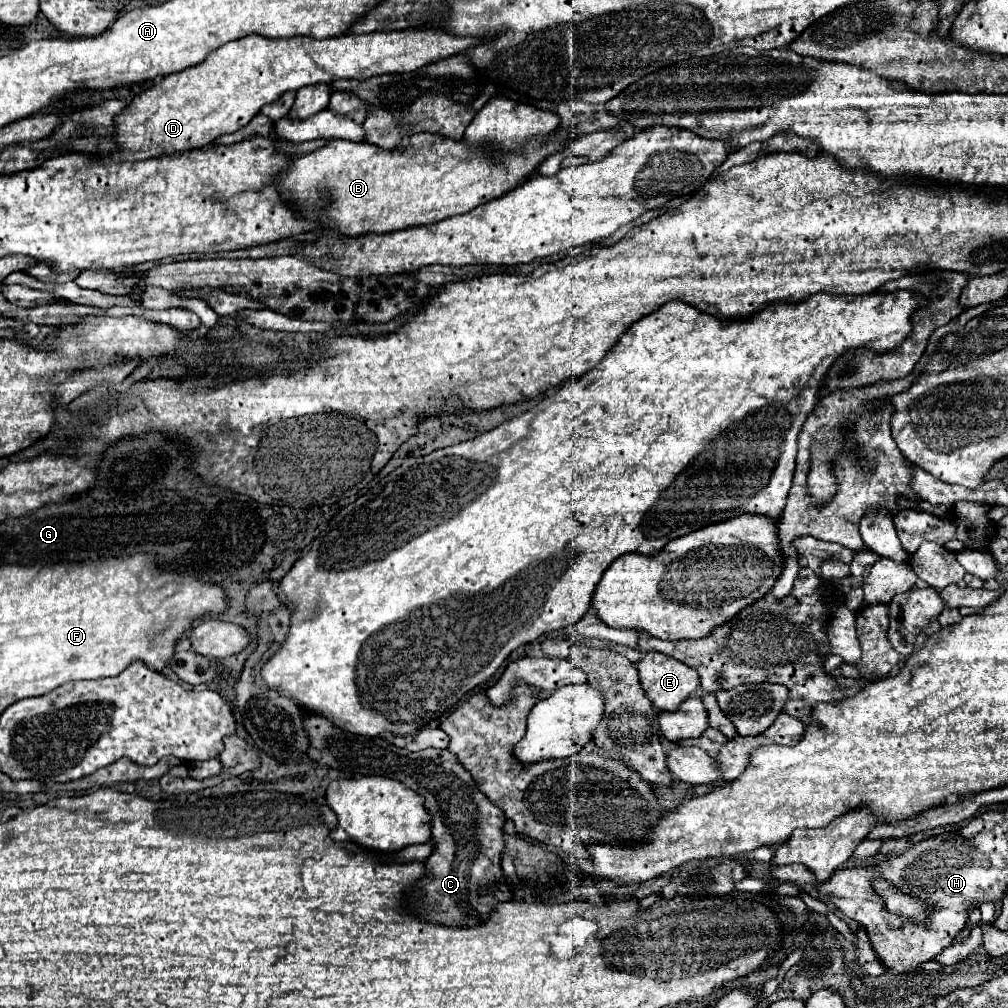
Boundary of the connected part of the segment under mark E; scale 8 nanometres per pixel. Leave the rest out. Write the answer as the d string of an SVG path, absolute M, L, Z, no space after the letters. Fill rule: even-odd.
M661 652L643 654L637 670L641 686L645 686L649 700L659 710L677 710L677 706L699 686L697 670Z

